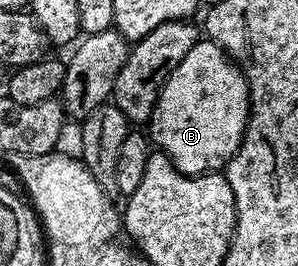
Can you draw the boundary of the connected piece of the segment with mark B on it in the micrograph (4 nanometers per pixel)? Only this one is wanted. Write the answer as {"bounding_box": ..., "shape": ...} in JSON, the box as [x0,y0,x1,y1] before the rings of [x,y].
{"bounding_box":[146,40,249,173],"shape":[[[197,40],[190,52],[186,52],[178,68],[174,68],[174,72],[164,82],[152,109],[152,117],[146,123],[146,133],[151,145],[168,155],[182,173],[216,172],[234,157],[240,147],[249,109],[248,82],[244,79],[243,70],[224,53],[217,42]]]}

